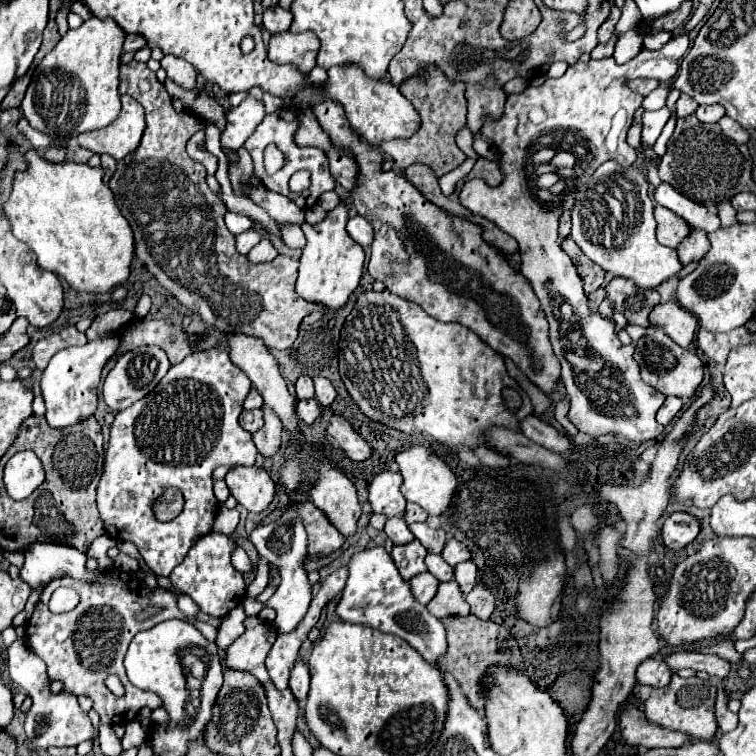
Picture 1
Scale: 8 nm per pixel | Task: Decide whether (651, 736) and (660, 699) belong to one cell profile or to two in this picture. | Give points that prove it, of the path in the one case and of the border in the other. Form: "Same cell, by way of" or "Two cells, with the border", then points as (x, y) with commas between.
Two cells, with the border (641, 707), (646, 719), (650, 723), (653, 723), (655, 726), (662, 726), (670, 731), (685, 733), (688, 737), (691, 737), (691, 740)

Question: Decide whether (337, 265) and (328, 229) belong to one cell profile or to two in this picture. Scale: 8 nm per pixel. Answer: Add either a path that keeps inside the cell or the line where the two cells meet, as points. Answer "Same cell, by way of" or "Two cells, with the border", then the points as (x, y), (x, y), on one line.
Same cell, by way of (334, 257), (326, 246)

